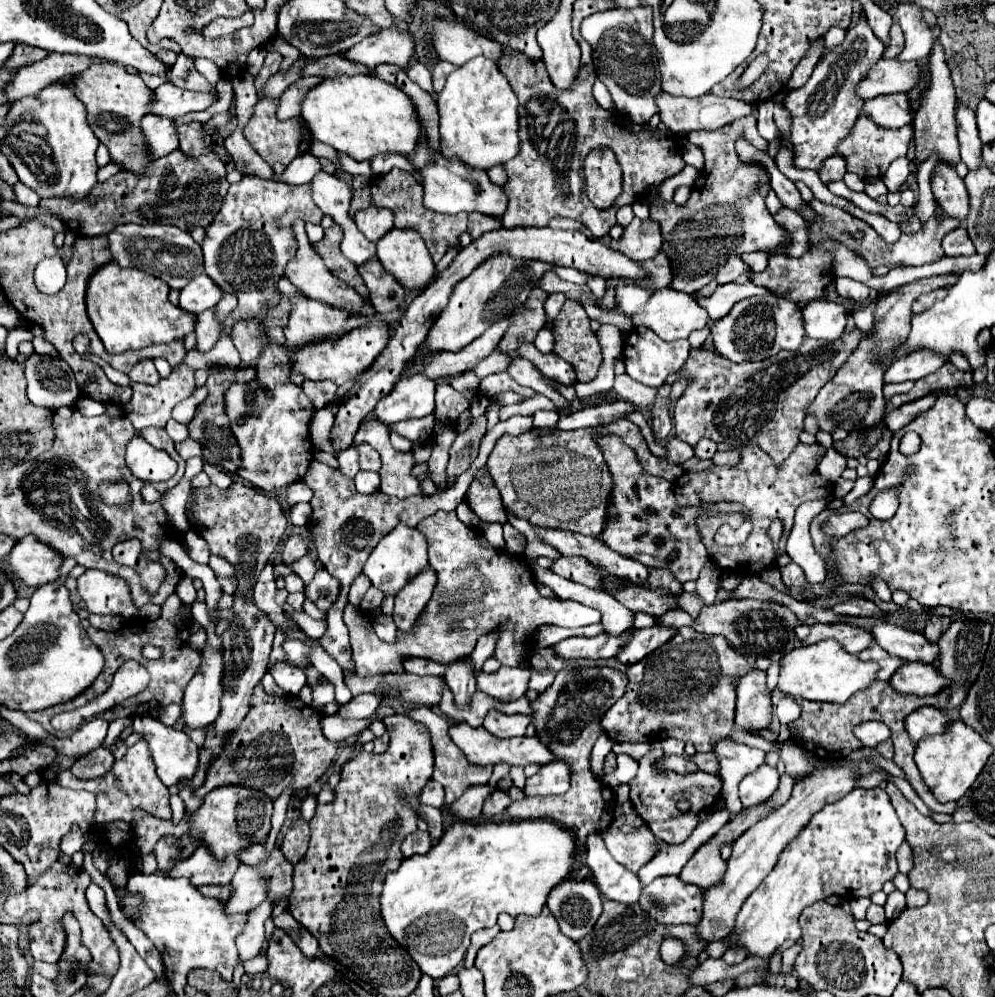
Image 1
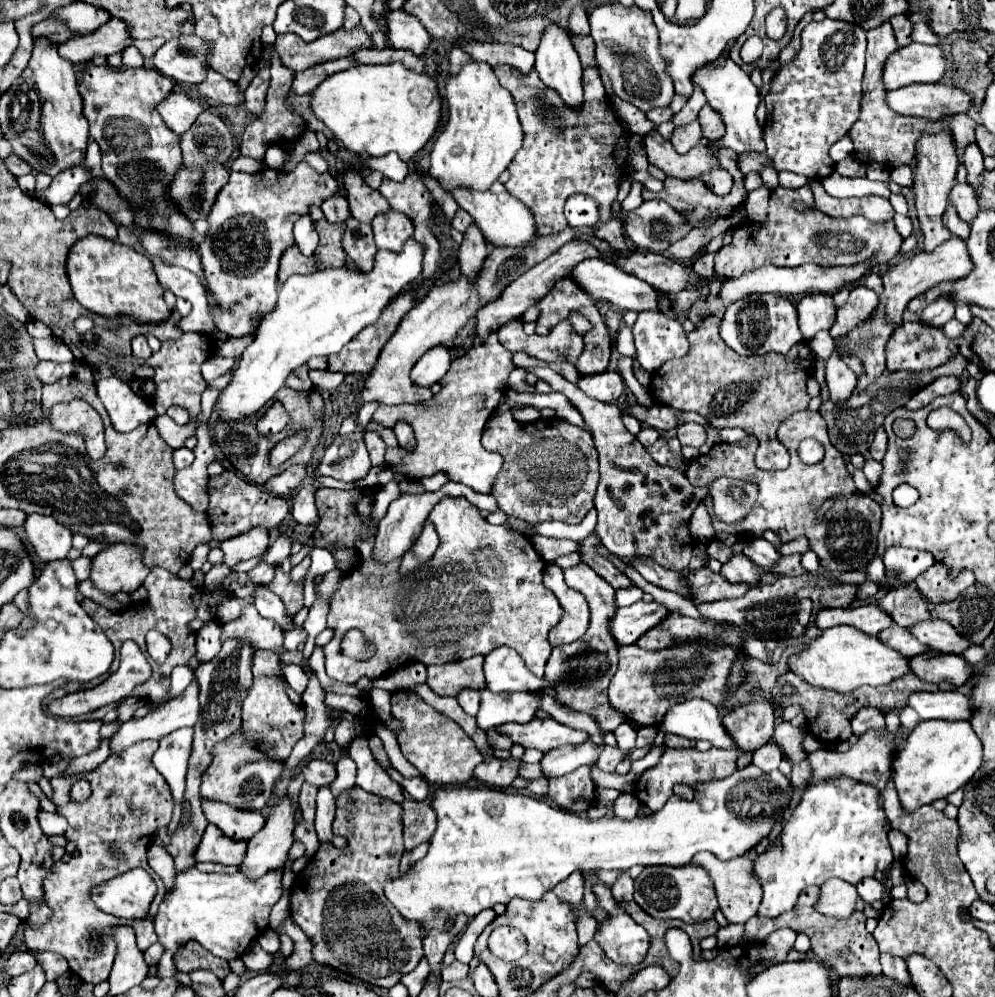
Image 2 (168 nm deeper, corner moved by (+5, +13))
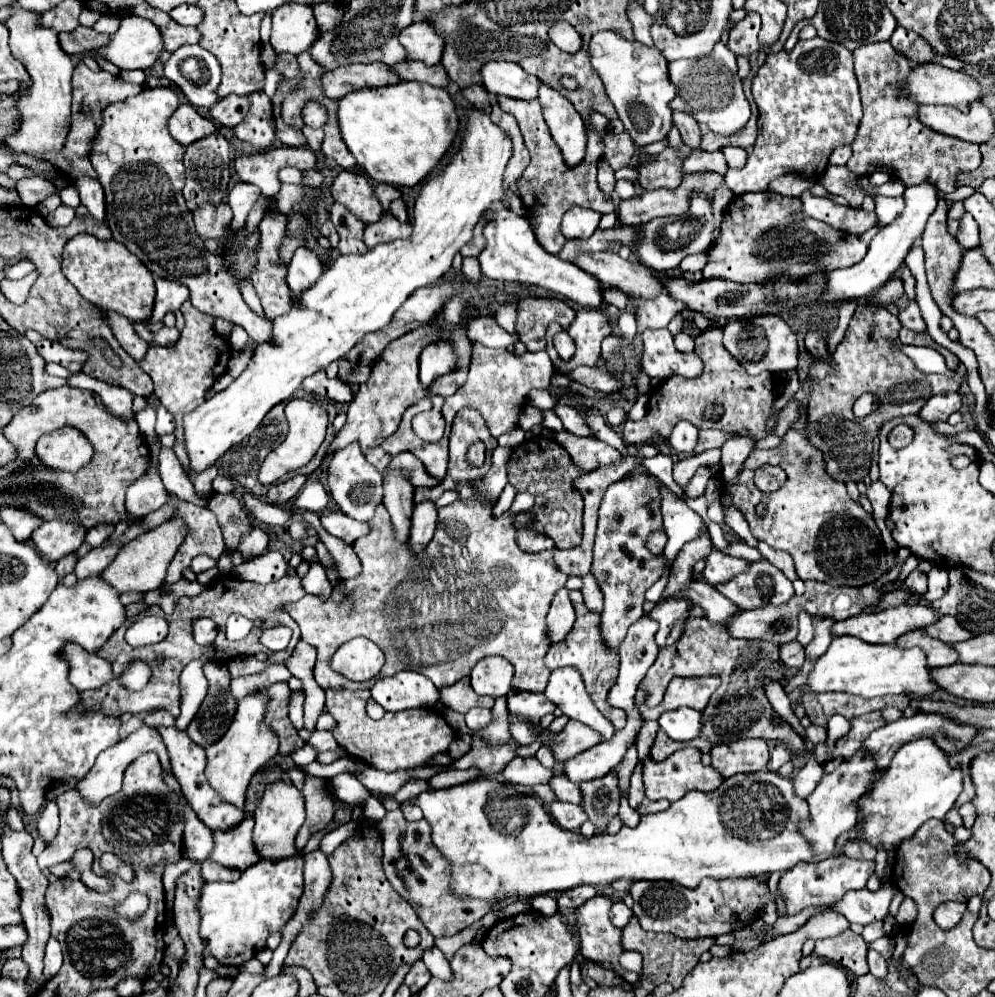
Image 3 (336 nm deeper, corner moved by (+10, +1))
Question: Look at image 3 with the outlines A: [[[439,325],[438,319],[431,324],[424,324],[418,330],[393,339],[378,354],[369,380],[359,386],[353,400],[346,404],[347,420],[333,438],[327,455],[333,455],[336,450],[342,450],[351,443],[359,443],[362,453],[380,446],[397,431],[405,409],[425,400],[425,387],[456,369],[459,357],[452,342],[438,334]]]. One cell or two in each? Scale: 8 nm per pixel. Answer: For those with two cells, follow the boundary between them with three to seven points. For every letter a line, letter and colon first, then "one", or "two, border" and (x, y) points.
A: two, border (439, 337), (430, 341), (418, 356), (418, 380), (424, 387)

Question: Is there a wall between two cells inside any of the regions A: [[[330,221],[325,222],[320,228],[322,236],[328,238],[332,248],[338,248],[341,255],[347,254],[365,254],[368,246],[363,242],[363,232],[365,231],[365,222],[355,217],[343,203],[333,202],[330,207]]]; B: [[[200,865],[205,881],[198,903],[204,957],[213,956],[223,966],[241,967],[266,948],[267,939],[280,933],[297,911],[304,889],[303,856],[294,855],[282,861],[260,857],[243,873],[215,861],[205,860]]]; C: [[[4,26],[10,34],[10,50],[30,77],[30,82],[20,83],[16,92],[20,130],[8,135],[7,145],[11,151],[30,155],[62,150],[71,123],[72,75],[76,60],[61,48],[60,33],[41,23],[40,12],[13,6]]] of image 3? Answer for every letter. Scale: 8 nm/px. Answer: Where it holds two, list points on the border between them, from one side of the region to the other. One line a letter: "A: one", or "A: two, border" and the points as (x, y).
A: two, border (330, 220), (339, 238), (336, 247)
B: two, border (242, 873), (234, 881), (216, 880), (205, 882)
C: one

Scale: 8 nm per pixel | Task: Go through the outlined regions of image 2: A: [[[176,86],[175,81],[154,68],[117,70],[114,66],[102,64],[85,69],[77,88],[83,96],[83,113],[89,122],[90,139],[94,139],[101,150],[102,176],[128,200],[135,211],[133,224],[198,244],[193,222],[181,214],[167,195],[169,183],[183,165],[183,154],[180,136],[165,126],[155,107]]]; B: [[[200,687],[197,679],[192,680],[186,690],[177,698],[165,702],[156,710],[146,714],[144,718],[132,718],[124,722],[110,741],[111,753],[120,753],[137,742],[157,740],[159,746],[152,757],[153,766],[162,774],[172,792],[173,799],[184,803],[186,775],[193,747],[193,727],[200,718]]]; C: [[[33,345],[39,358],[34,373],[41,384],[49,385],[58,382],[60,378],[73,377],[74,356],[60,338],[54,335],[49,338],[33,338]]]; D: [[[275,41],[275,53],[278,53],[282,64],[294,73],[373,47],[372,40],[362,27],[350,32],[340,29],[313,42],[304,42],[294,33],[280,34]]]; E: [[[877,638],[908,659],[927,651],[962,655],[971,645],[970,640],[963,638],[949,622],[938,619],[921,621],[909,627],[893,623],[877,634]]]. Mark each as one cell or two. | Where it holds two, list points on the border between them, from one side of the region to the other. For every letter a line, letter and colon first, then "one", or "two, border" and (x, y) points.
A: one
B: two, border (192, 727), (183, 726), (173, 729), (159, 740)
C: two, border (39, 360), (56, 361), (73, 361)
D: one
E: two, border (907, 627), (906, 629), (912, 635), (931, 650)

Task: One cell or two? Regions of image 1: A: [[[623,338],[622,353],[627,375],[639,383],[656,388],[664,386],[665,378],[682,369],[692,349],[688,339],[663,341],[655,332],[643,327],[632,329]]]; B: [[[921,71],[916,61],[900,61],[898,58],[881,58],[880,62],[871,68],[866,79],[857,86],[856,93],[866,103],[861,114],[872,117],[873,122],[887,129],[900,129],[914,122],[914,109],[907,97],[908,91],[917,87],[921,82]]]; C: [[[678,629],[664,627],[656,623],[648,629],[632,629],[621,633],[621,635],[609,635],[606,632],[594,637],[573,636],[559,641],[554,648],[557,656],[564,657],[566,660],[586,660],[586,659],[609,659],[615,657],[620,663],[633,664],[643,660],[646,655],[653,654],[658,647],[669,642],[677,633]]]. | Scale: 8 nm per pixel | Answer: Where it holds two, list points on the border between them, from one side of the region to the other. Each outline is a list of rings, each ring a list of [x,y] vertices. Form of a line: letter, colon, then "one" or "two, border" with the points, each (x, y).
A: one
B: two, border (906, 93), (893, 92), (881, 94), (866, 100)
C: two, border (632, 630), (627, 644), (615, 657)

